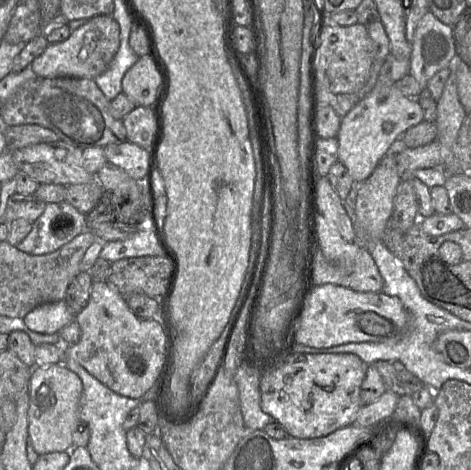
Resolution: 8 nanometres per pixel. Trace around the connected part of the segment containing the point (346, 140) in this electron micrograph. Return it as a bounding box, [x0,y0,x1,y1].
[338,84,424,183]

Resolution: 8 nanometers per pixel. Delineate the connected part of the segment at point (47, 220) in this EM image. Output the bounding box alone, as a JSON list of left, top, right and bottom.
[16,202,87,255]

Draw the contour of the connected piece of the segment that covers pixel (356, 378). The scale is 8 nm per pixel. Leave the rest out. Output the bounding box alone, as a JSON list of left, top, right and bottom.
[259,352,367,437]

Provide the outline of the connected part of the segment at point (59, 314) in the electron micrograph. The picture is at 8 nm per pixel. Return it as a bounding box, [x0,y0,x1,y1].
[23,300,75,334]

